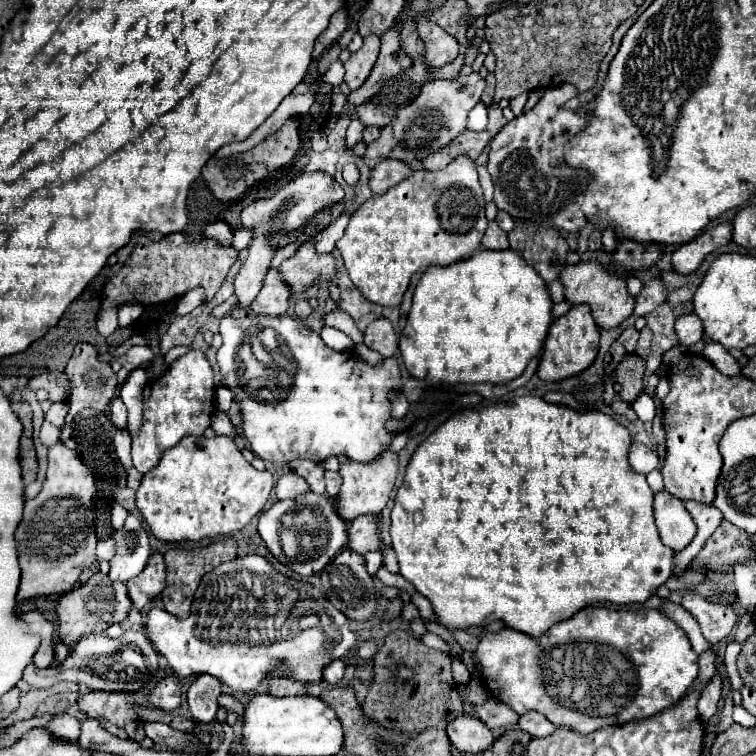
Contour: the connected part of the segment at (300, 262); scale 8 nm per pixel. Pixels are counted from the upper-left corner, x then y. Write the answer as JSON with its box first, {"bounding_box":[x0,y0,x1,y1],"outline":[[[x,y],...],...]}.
{"bounding_box":[278,236,336,294],"outline":[[[312,236],[296,250],[292,258],[284,260],[278,270],[282,274],[282,280],[288,284],[290,294],[302,294],[320,278],[336,278],[336,256],[332,252],[320,254],[316,250],[316,236]]]}

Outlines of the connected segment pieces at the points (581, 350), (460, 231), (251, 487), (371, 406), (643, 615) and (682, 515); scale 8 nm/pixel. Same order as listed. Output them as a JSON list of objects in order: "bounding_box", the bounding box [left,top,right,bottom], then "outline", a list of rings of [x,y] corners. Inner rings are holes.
[{"bounding_box":[536,304,600,382],"outline":[[[588,304],[572,306],[564,316],[560,316],[552,322],[536,374],[542,380],[554,382],[554,380],[562,380],[562,378],[568,378],[568,376],[574,376],[574,374],[586,370],[598,354],[598,340],[600,340],[600,328],[596,326],[596,322],[590,314],[590,306]]]},{"bounding_box":[336,154,488,306],"outline":[[[460,154],[460,158],[454,158],[444,170],[438,172],[416,170],[412,176],[396,184],[392,190],[368,198],[352,214],[344,236],[336,242],[336,248],[344,258],[344,266],[348,270],[350,280],[354,282],[356,288],[362,290],[362,294],[368,300],[380,306],[398,306],[414,272],[430,264],[438,266],[454,264],[462,256],[470,256],[472,252],[478,250],[480,238],[484,236],[488,226],[484,210],[486,210],[486,200],[482,186],[478,182],[476,164],[474,160],[464,158]]]},{"bounding_box":[136,436,272,540],"outline":[[[196,436],[168,448],[152,472],[142,476],[136,506],[158,540],[202,540],[244,528],[262,512],[270,492],[272,474],[256,470],[230,436]]]},{"bounding_box":[218,316,402,462],"outline":[[[226,316],[220,320],[220,334],[224,340],[218,350],[220,372],[240,406],[242,430],[254,454],[270,462],[288,462],[294,458],[322,462],[328,456],[340,454],[346,454],[350,460],[370,462],[388,448],[392,440],[392,434],[384,428],[390,418],[388,394],[392,390],[402,390],[396,360],[388,358],[382,366],[370,366],[354,352],[336,352],[320,340],[320,334],[306,328],[302,320],[290,316]],[[248,326],[272,326],[274,332],[288,342],[294,362],[284,374],[284,386],[280,382],[268,384],[266,378],[252,382],[238,374],[238,346]],[[292,366],[296,368],[296,376]],[[268,390],[272,390],[272,398]],[[258,402],[270,404],[258,406]]]},{"bounding_box":[476,606,698,734],"outline":[[[588,606],[570,620],[554,624],[540,638],[524,632],[502,628],[498,632],[482,632],[476,658],[482,668],[482,680],[488,692],[508,704],[518,714],[538,710],[550,722],[570,726],[582,734],[590,734],[610,724],[624,724],[654,716],[678,702],[698,676],[698,656],[682,628],[658,610],[610,610]]]},{"bounding_box":[654,492,696,550],"outline":[[[658,492],[654,498],[654,516],[662,542],[672,550],[684,550],[696,536],[696,524],[682,500],[668,492]]]}]

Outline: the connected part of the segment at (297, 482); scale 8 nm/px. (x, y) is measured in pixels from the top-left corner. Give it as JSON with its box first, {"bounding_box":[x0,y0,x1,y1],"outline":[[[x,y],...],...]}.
{"bounding_box":[276,472,312,500],"outline":[[[292,472],[280,476],[280,480],[276,482],[276,496],[280,500],[284,500],[284,498],[298,498],[300,494],[308,494],[308,492],[312,492],[308,482],[302,476],[292,474]]]}

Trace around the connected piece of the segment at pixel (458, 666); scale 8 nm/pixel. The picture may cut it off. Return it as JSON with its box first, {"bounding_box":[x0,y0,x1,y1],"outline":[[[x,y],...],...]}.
{"bounding_box":[452,658,470,684],"outline":[[[454,658],[452,660],[452,674],[454,674],[454,682],[456,684],[466,684],[470,680],[470,672],[468,668],[462,664],[460,658]]]}

